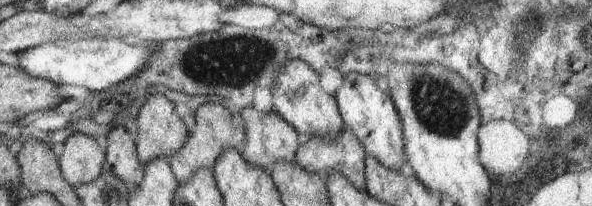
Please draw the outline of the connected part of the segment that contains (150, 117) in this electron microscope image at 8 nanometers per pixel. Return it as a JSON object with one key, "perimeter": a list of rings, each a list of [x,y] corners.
{"perimeter":[[[161,93],[149,95],[149,99],[145,99],[145,103],[139,107],[137,121],[138,131],[135,144],[139,161],[143,166],[159,157],[169,159],[173,153],[177,153],[185,145],[185,139],[187,139],[185,122],[175,112],[173,103]]]}

